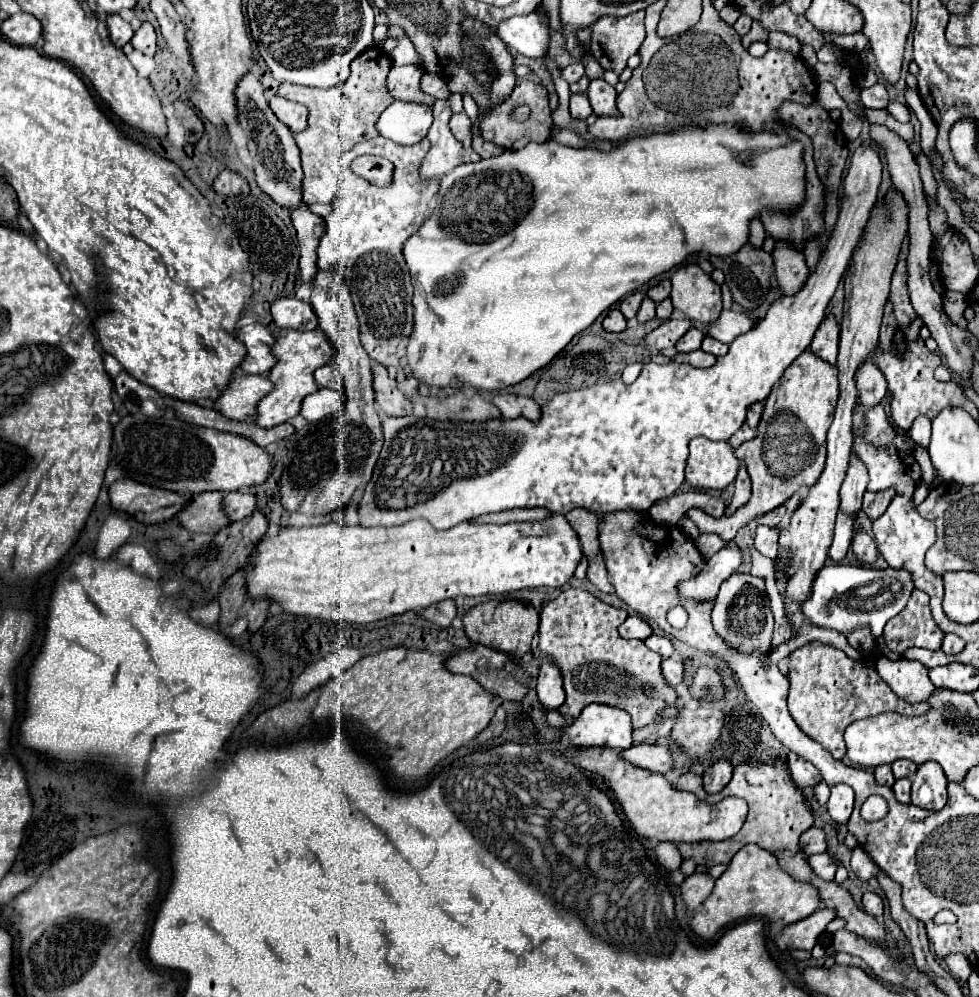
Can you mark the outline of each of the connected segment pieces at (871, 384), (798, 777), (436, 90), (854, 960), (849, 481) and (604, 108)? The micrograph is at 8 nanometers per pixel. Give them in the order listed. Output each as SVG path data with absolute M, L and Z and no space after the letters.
M866 359L858 367L854 381L856 381L856 387L858 387L858 399L864 407L874 407L874 405L884 401L886 379L884 379L882 371L874 363L870 363L870 359Z
M788 753L788 767L790 767L792 779L794 779L794 783L798 783L798 787L814 787L816 783L822 781L820 771L812 763L808 763L806 759L802 759L794 753Z
M424 73L424 75L422 75L420 89L422 89L426 95L430 95L430 97L448 97L448 95L450 95L444 79L440 79L440 75L434 75L434 73Z
M836 953L836 963L838 965L858 965L860 969L864 969L868 975L872 975L874 977L874 971L862 961L862 959L858 959L858 957L854 957L854 955L848 955L848 953Z
M852 455L852 457L850 457L850 467L848 467L846 479L844 479L842 489L840 489L840 497L842 497L840 511L842 511L842 513L846 513L846 515L850 515L850 517L860 513L866 485L868 485L866 467L864 467L864 463L860 463L860 461Z
M604 79L590 81L588 99L596 115L614 115L616 111L616 89L608 85Z

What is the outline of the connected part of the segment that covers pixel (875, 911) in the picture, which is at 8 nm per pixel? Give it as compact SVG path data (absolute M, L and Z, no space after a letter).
M870 891L864 893L864 897L862 897L862 907L864 907L864 911L868 911L868 913L874 915L874 917L882 915L882 911L884 911L884 903L882 903L880 895L870 893Z

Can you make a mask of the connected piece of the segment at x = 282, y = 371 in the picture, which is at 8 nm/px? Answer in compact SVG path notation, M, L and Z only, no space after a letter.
M290 329L284 337L280 337L278 343L274 343L274 357L278 359L278 363L274 365L274 371L270 371L270 377L274 379L274 391L266 395L262 403L258 403L258 419L254 419L254 423L260 427L276 427L296 417L300 413L300 403L304 401L304 397L318 391L314 371L330 363L334 355L336 353L330 339L320 329L312 331Z

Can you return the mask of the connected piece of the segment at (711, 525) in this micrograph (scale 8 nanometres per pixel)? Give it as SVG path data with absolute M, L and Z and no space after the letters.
M804 351L790 367L786 367L784 375L778 379L778 383L772 387L770 397L766 399L762 423L758 425L758 437L742 443L736 451L738 459L742 459L746 463L750 479L752 479L750 501L744 507L740 507L736 513L726 515L722 519L714 519L712 515L704 513L702 509L690 509L686 515L698 525L700 533L718 533L722 539L730 541L730 539L734 539L736 531L740 527L744 527L748 521L780 507L800 487L812 487L818 481L818 477L824 471L824 463L826 463L826 431L834 417L834 409L836 409L839 395L838 385L838 375L834 375L834 367L830 367L828 363L822 363L822 359L818 359L816 355L810 355L810 351Z

